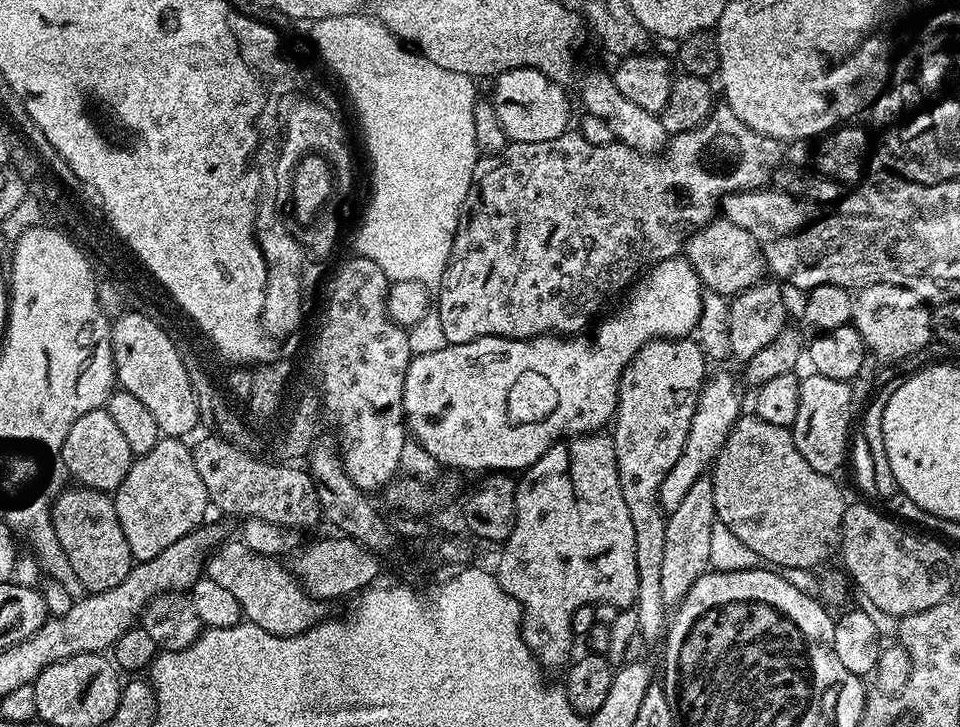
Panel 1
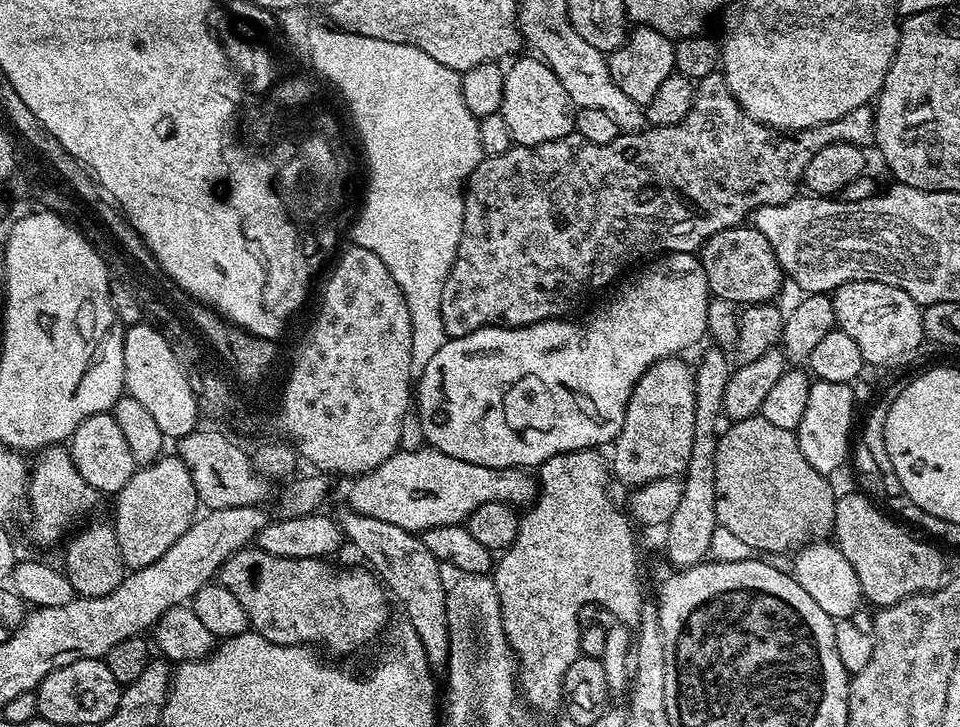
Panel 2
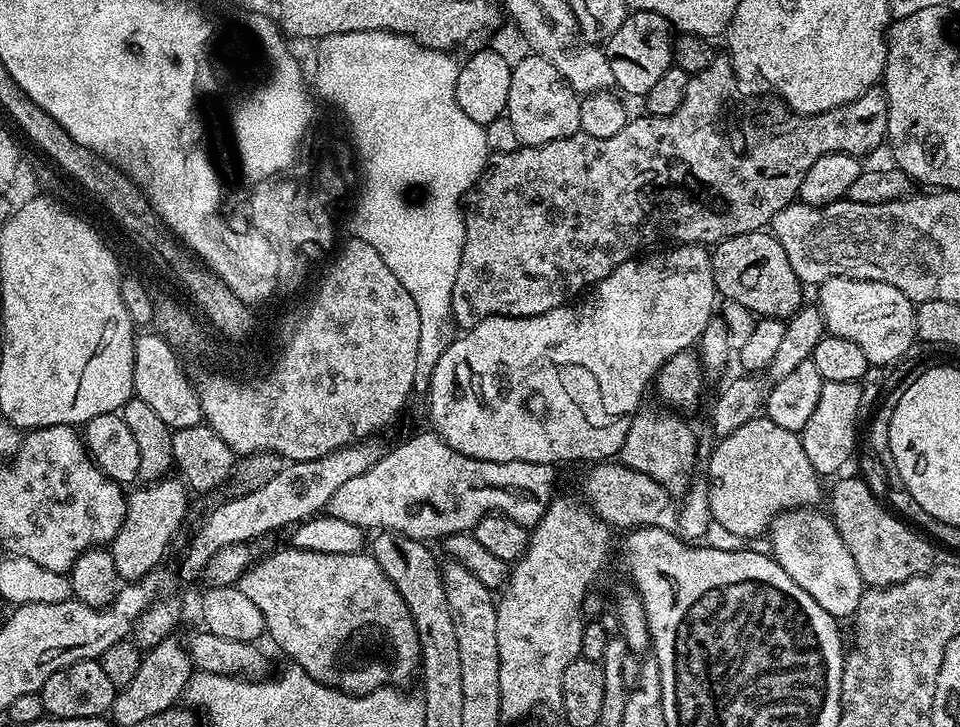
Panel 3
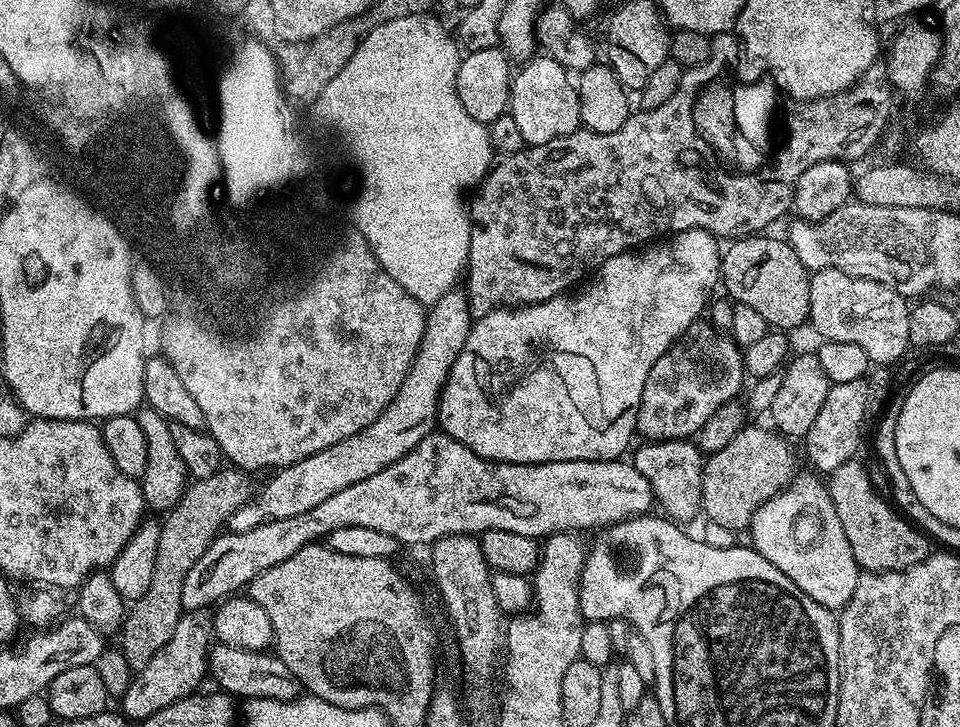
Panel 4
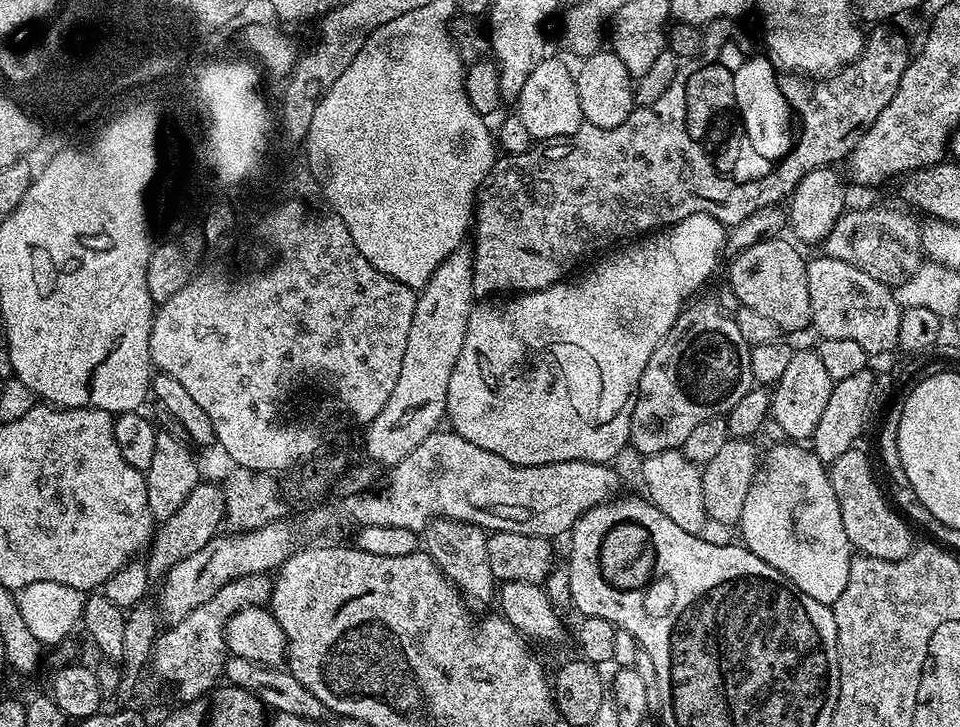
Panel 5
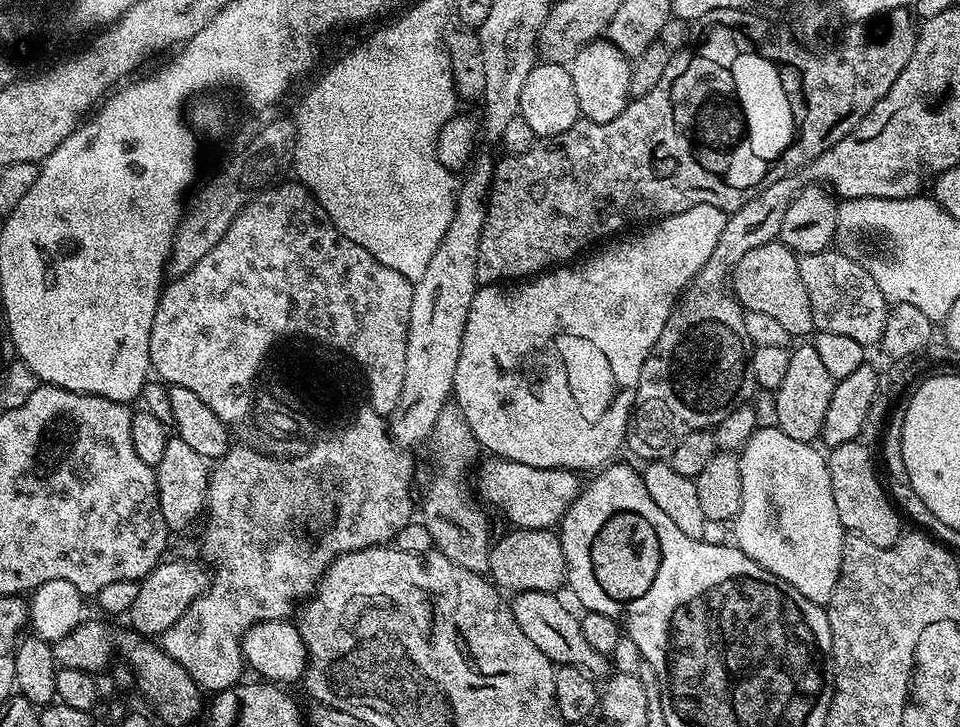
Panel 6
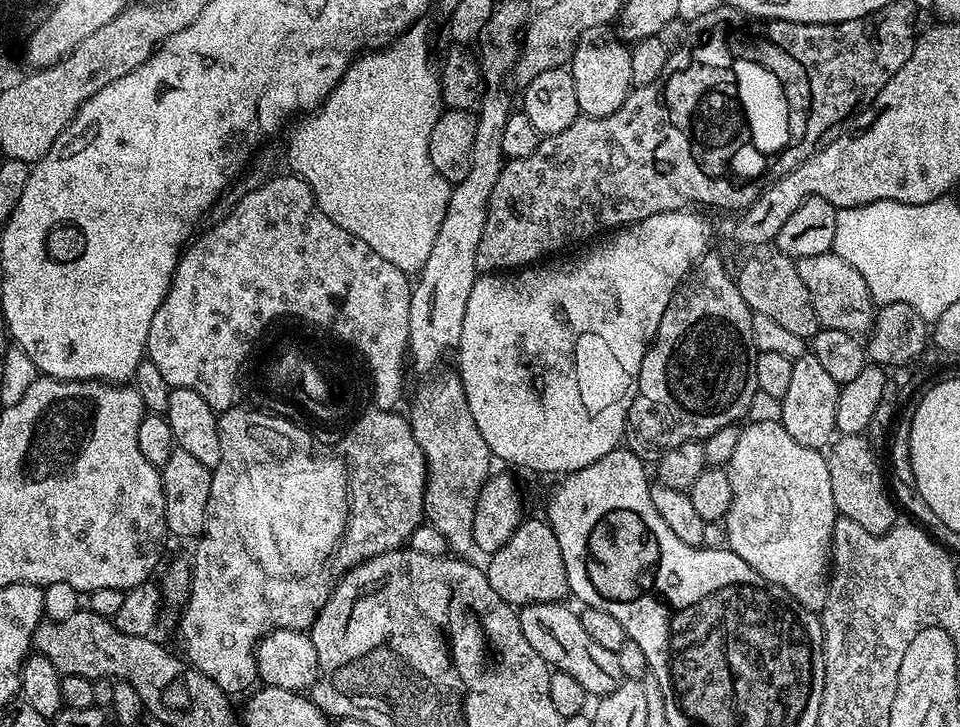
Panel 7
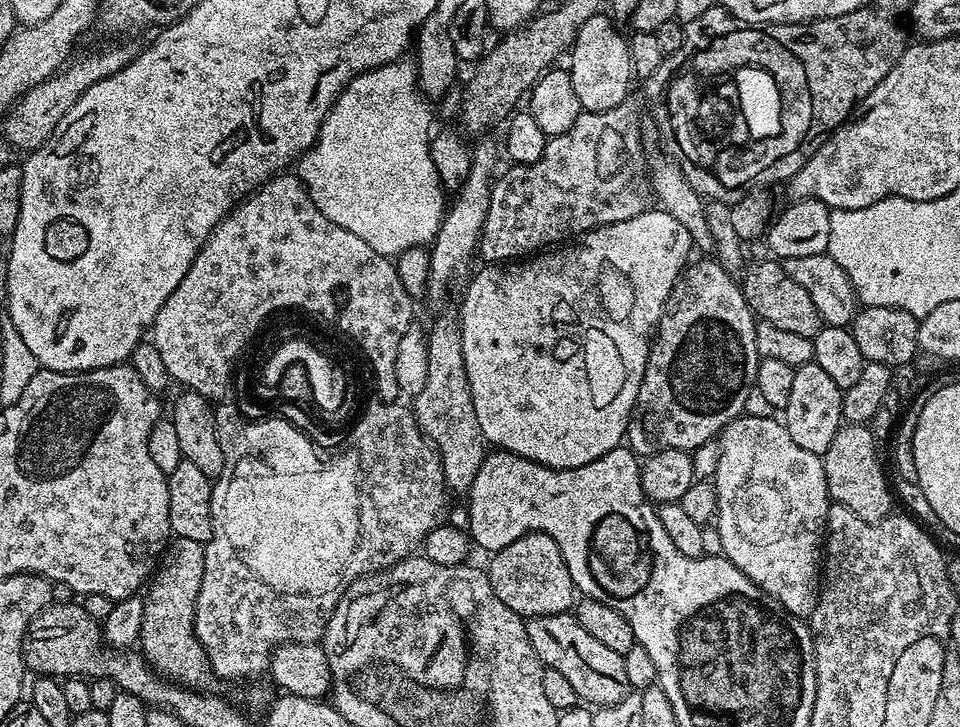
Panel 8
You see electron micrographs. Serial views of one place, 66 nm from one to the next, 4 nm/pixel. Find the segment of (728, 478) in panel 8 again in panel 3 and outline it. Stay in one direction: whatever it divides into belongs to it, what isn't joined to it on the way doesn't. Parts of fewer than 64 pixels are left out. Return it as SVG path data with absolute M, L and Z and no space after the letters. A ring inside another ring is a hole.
M815 507L794 508L790 512L782 512L772 519L770 537L772 536L771 555L826 610L837 618L855 617L860 596L866 591L863 578L858 574L858 566L854 566L854 557L846 550L846 542L842 542L842 534L838 534L836 523L827 511L816 512Z

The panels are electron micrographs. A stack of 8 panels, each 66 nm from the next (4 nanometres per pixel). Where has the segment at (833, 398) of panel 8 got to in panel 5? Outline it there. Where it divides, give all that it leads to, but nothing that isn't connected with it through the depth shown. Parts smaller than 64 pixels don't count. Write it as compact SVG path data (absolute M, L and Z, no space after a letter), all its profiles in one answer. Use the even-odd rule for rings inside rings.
M811 347L804 348L801 352L800 349L793 351L782 378L778 378L778 382L771 389L771 423L776 423L788 435L785 437L789 441L811 441L818 421L821 420L822 413L826 410L826 402L832 393L833 383L830 373L826 371L822 363L822 358L818 358L818 354Z

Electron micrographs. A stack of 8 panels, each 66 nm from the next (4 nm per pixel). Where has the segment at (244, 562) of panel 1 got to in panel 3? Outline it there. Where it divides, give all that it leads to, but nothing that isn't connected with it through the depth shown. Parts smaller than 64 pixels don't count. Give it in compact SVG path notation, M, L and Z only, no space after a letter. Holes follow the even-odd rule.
M285 546L285 548L278 549L277 552L270 553L269 556L262 557L261 560L259 557L247 572L240 575L238 587L242 590L242 594L246 594L246 598L250 598L250 602L254 602L254 606L258 606L258 610L262 612L267 639L272 639L292 659L289 661L295 667L306 670L306 674L310 674L310 678L314 678L319 684L336 688L339 692L349 692L351 696L364 696L367 692L373 692L379 688L404 686L404 683L415 672L417 675L420 668L420 639L416 633L410 610L406 606L406 602L402 602L402 594L398 594L394 582L390 582L390 578L386 578L382 566L378 566L376 559L367 551L354 554L318 554L314 550L298 550L291 546Z

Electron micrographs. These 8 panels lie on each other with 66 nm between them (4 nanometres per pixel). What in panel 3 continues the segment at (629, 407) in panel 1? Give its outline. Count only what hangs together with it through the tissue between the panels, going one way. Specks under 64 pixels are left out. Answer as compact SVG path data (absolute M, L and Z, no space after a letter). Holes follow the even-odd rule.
M641 410L633 416L630 430L618 453L618 460L630 470L638 470L644 476L654 478L654 482L658 482L667 490L669 497L680 498L687 492L692 484L692 477L697 471L698 436L697 433L692 433L692 428L684 421L687 419L683 415L672 410L663 411Z

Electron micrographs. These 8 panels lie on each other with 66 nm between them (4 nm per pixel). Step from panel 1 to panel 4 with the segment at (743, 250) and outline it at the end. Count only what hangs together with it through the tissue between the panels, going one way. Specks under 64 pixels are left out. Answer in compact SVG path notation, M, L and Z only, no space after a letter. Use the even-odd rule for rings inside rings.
M753 234L742 236L731 241L729 248L725 247L720 261L720 274L722 277L723 291L735 303L750 306L757 314L762 314L766 322L776 330L793 330L809 323L810 314L810 273L798 254L794 254L791 244L787 239L775 240L772 234Z

